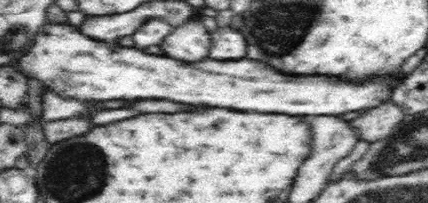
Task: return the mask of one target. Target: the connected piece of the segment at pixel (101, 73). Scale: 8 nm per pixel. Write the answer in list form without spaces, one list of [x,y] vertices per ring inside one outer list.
[[[50,24],[50,26],[46,26],[46,30],[42,30],[42,34],[38,34],[38,42],[34,42],[34,50],[30,50],[30,54],[22,60],[22,62],[18,62],[16,64],[26,76],[30,76],[30,78],[38,78],[40,82],[44,82],[46,86],[54,86],[53,90],[58,90],[58,94],[66,94],[66,98],[102,98],[102,100],[148,100],[148,98],[154,98],[154,100],[172,100],[172,102],[184,102],[184,104],[198,104],[198,106],[212,106],[212,108],[230,108],[230,110],[240,110],[240,112],[266,112],[266,114],[288,114],[288,116],[336,116],[336,114],[344,114],[344,112],[352,112],[352,110],[366,110],[366,108],[374,108],[374,106],[380,106],[384,100],[388,100],[390,98],[390,90],[388,90],[388,80],[392,80],[394,76],[390,76],[390,78],[382,78],[382,82],[366,82],[366,86],[354,86],[352,82],[334,82],[334,78],[286,78],[286,74],[278,74],[276,70],[270,70],[270,66],[262,66],[262,62],[254,62],[254,60],[246,60],[246,58],[242,58],[242,60],[210,60],[210,58],[206,58],[206,60],[202,60],[202,62],[180,62],[180,60],[174,60],[174,58],[166,58],[166,56],[154,56],[154,54],[146,54],[146,52],[142,52],[142,50],[136,50],[136,48],[118,48],[118,46],[114,46],[114,50],[110,50],[110,46],[98,46],[98,42],[90,42],[86,36],[82,36],[82,34],[78,34],[76,30],[72,30],[70,26],[54,26],[54,24]]]

